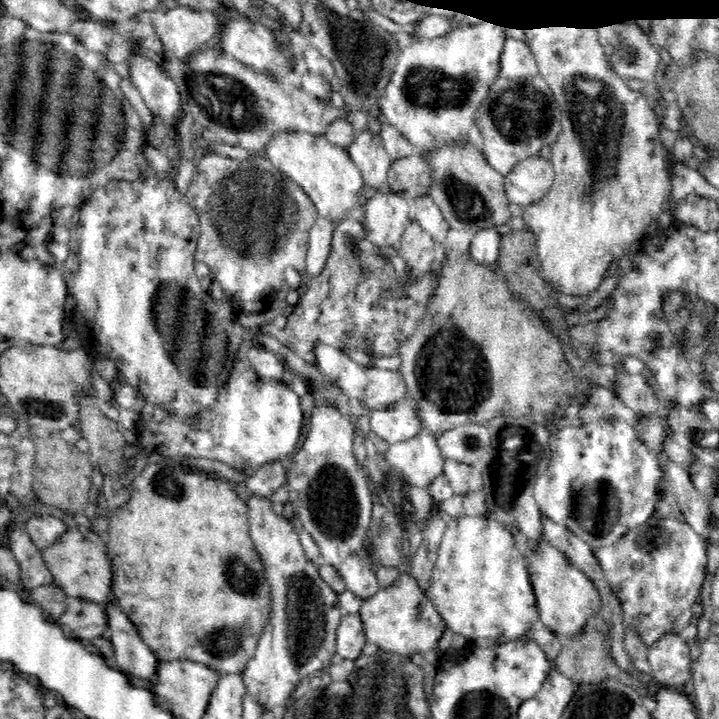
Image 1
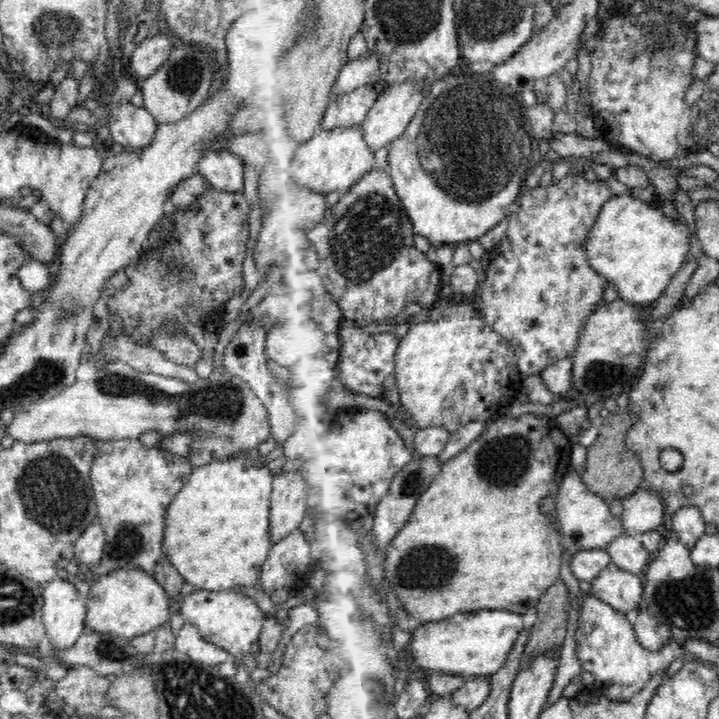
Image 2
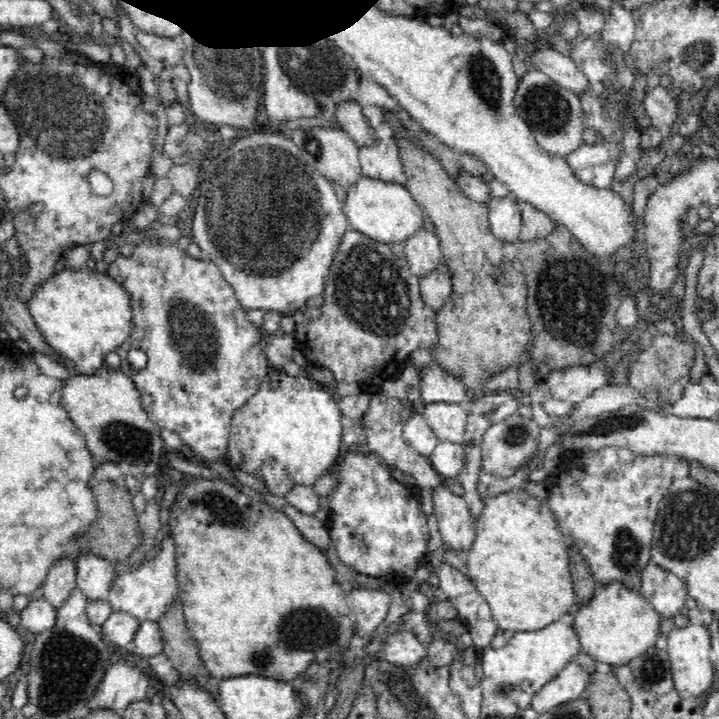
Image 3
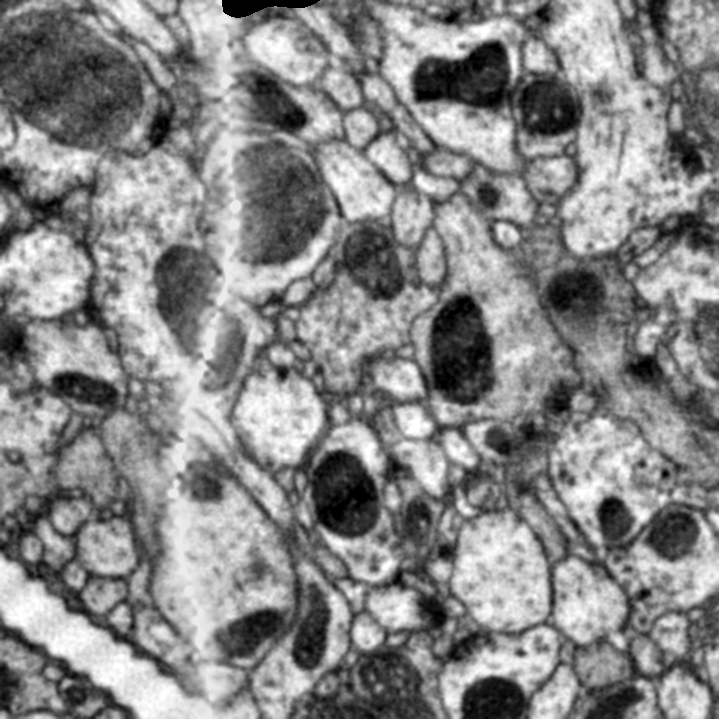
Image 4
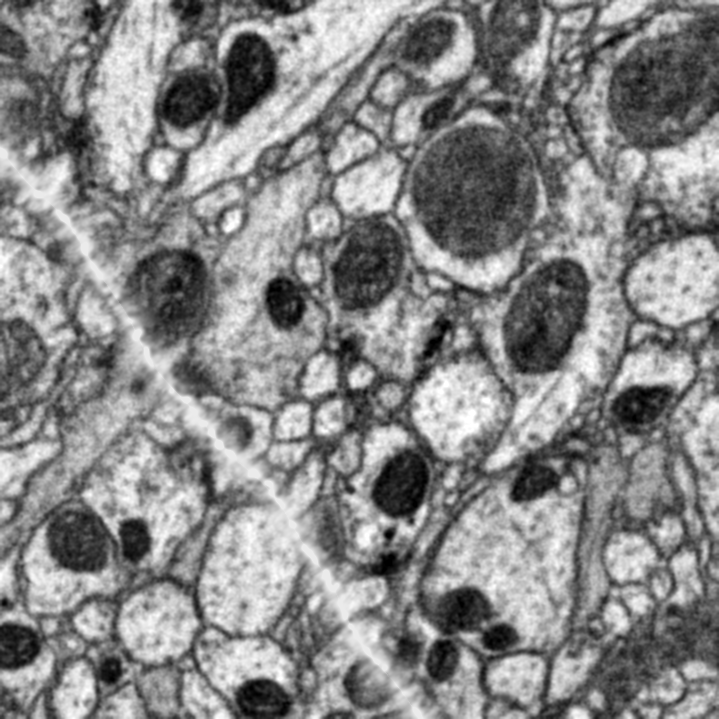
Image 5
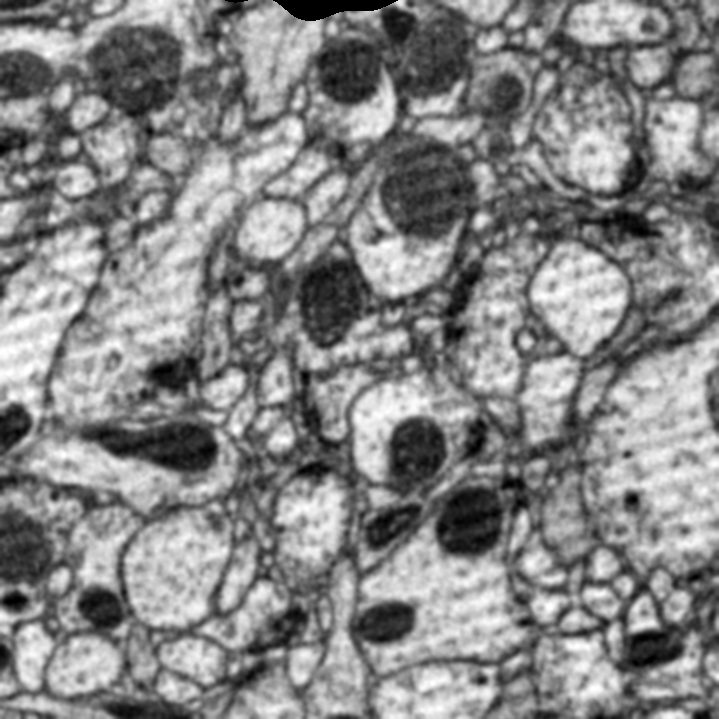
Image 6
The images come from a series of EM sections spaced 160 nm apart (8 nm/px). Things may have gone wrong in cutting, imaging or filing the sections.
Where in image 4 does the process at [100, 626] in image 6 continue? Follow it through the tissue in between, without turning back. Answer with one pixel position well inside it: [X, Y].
[611, 482]

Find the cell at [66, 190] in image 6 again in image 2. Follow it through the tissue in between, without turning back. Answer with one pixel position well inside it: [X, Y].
[132, 126]

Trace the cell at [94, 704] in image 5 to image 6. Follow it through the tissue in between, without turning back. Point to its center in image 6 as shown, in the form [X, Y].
[33, 645]

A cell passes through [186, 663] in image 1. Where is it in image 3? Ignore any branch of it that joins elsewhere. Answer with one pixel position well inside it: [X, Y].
[257, 704]

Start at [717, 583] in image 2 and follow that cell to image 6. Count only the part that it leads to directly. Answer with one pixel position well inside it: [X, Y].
[650, 642]

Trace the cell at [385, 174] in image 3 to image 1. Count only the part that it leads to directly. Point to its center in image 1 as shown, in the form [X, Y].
[366, 151]

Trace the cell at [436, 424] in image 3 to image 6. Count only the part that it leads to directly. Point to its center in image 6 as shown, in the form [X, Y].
[276, 389]

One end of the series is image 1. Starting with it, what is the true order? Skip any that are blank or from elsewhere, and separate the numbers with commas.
1, 4, 5, 3, 2, 6

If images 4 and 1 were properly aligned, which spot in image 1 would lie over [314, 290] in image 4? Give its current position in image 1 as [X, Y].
[306, 300]

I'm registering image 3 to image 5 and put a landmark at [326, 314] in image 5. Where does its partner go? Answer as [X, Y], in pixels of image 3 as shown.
[409, 325]

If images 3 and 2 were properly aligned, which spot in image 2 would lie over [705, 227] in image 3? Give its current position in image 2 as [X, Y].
[39, 197]

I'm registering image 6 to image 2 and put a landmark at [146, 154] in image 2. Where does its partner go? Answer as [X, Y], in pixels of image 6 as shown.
[100, 198]

